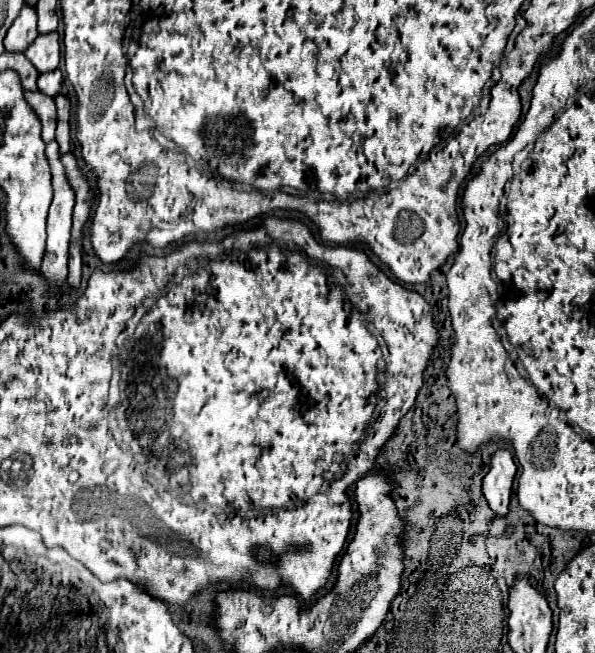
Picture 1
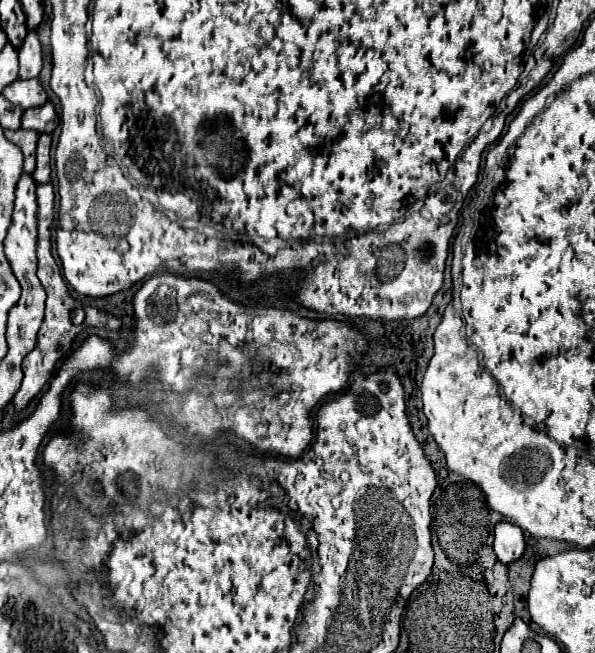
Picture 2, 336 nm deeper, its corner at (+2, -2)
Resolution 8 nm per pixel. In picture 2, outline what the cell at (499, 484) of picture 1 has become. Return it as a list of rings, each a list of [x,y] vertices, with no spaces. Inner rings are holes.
[[[497,522],[493,546],[495,546],[497,558],[503,564],[517,560],[525,550],[525,540],[523,540],[521,528],[515,524],[509,524],[509,522]]]

